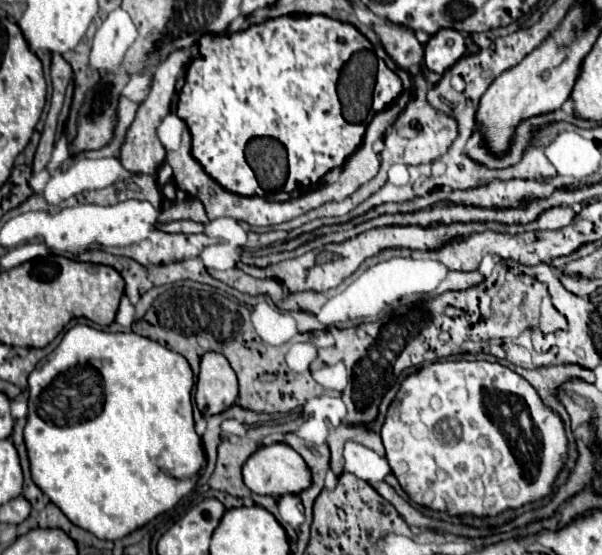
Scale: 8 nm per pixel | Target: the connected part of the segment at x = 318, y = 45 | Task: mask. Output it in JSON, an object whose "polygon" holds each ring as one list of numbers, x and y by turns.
{"polygon":[[280,16,262,24,250,26,244,32,232,34,204,34,198,42,198,58,194,58,186,70,186,82,178,94,178,116,188,124,192,134,194,158,202,168,228,192,240,196,264,196,254,170,244,158,246,144,252,138,270,136,284,144,288,152,288,180,286,192,296,186,308,186,318,182,326,172,342,166,344,160,360,146,366,124,348,124,342,120,342,108,336,94,336,82,340,68,354,52,372,50,372,44,352,24,332,20,328,16]]}

